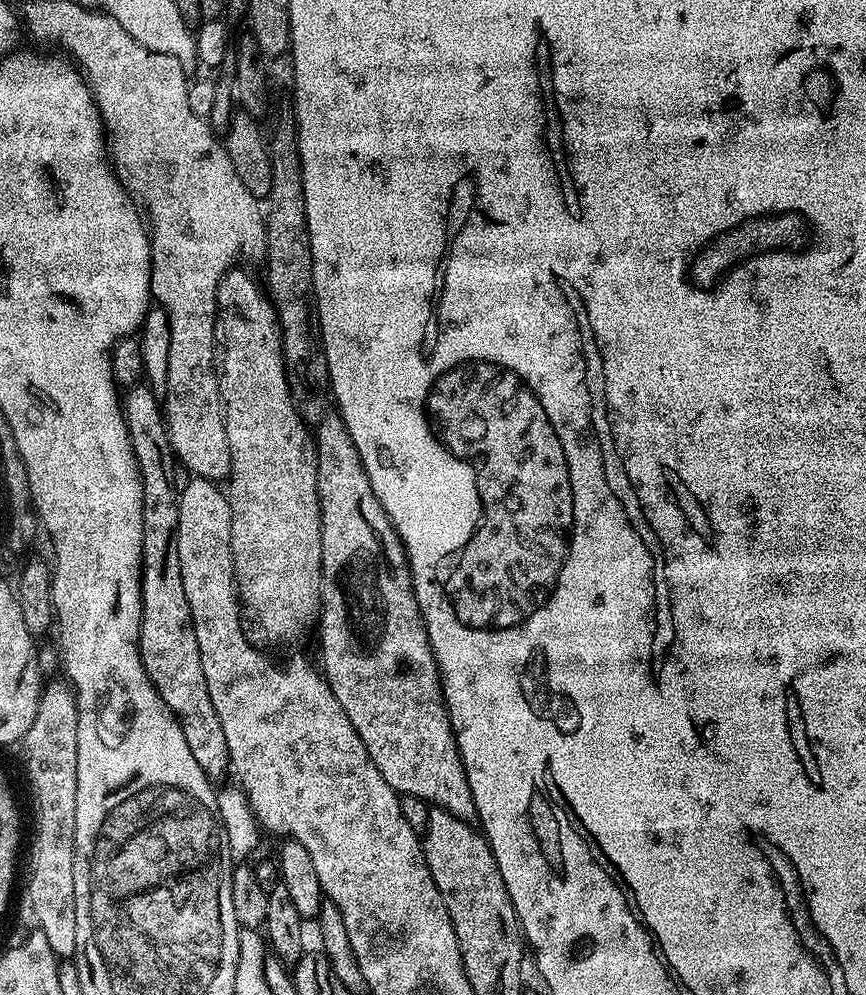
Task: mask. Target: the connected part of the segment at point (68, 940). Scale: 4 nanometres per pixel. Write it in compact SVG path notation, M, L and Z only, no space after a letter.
M63 679L43 685L38 714L22 741L24 768L36 803L36 841L32 844L32 869L28 872L28 904L36 915L35 927L46 934L58 958L72 958L78 942L78 922L74 906L74 806L78 806L78 712L76 693Z

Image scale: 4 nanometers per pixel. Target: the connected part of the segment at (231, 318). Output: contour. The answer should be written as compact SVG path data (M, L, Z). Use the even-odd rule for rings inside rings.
M240 266L233 267L220 280L220 285L216 291L216 338L218 341L218 379L220 382L220 398L223 401L224 425L226 426L226 438L230 442L230 462L232 463L232 474L226 484L226 495L228 505L230 506L230 514L232 521L230 522L230 538L232 539L232 557L234 558L234 574L236 575L236 595L240 598L240 603L245 609L248 608L256 615L256 620L273 636L276 640L296 640L308 627L317 623L320 615L320 575L322 574L322 522L320 521L320 499L318 498L318 470L316 469L316 446L314 443L313 433L310 431L309 425L305 424L304 419L298 414L296 404L292 401L290 394L290 386L286 382L286 370L284 369L284 355L282 354L282 342L280 341L280 323L276 321L276 307L272 305L272 301L265 289L251 276L248 272L243 272Z

